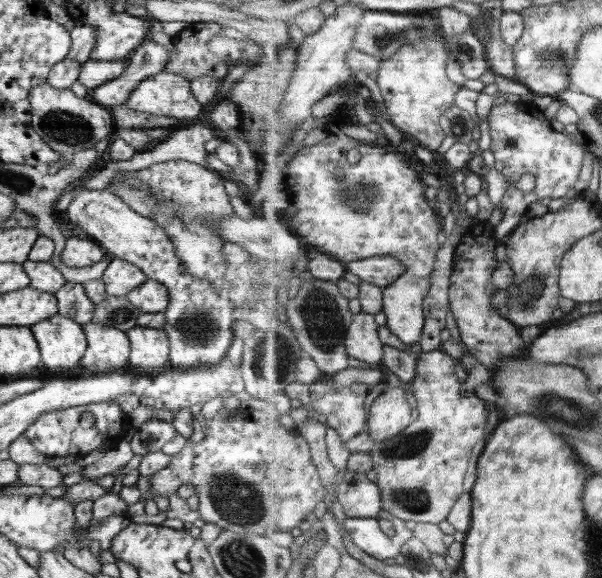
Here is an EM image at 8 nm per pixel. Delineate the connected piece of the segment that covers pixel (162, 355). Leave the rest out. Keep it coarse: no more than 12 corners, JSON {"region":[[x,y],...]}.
{"region":[[136,325],[125,332],[132,367],[168,365],[164,330]]}

